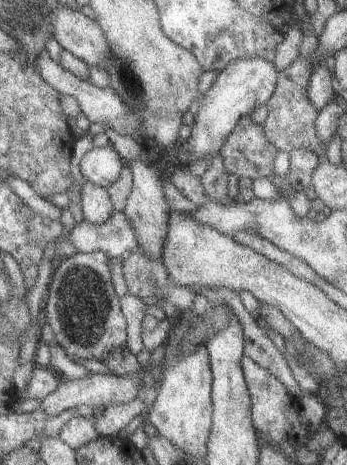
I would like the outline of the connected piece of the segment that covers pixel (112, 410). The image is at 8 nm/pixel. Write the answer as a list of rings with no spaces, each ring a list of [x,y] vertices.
[[[135,397],[133,401],[125,405],[109,405],[103,407],[101,415],[93,419],[93,427],[99,433],[99,437],[119,437],[119,431],[137,415],[145,413],[145,405]]]

